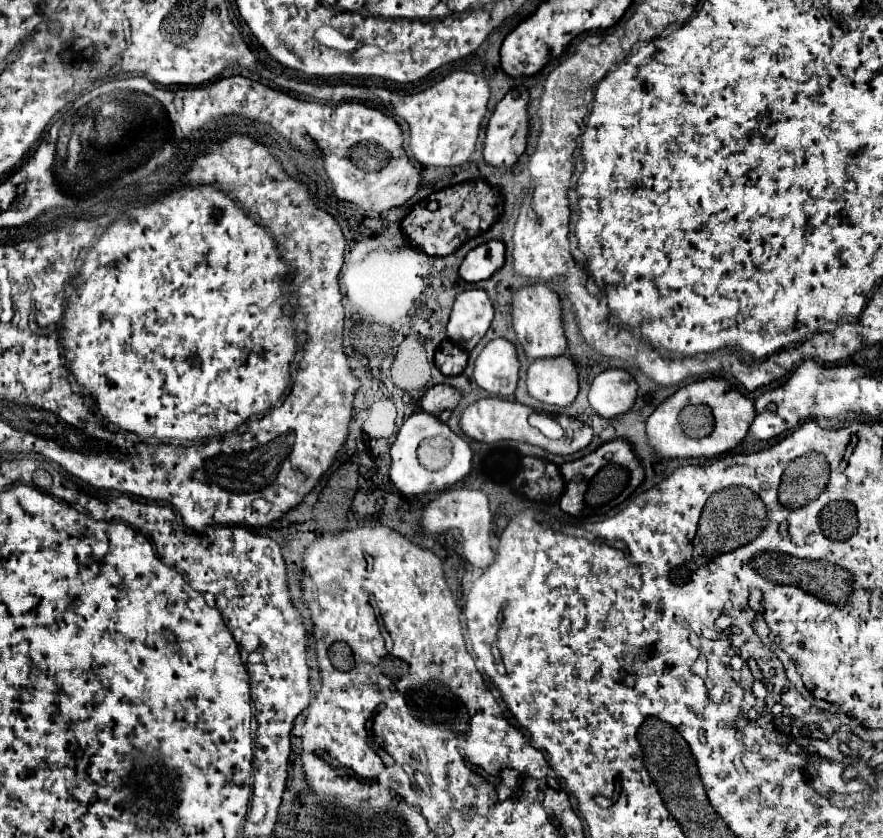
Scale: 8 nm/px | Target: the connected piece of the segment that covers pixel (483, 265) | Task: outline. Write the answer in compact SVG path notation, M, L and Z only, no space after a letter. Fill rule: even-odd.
M488 241L472 249L460 265L460 277L468 283L488 279L504 263L504 243Z

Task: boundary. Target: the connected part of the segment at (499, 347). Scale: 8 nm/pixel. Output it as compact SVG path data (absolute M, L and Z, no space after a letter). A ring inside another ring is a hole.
M494 339L478 355L474 363L474 379L484 391L508 397L516 391L518 367L520 363L514 345L506 339Z

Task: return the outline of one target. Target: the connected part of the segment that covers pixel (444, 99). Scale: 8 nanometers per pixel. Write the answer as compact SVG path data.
M454 71L434 87L416 95L396 95L387 93L386 88L380 88L376 89L376 96L380 101L392 105L392 113L408 123L410 151L422 167L452 167L468 161L476 147L490 89L484 77L468 71Z

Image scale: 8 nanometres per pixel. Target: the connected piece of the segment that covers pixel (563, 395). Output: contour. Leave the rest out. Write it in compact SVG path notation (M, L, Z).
M570 357L534 361L528 367L528 393L540 403L568 407L578 393L578 373Z

